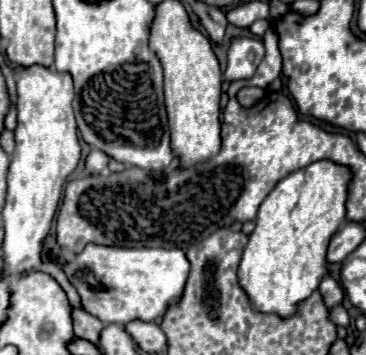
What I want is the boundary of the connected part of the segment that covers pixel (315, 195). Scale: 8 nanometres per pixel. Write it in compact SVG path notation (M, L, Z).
M316 161L284 177L260 205L256 229L242 253L238 277L252 305L262 313L290 317L296 303L310 297L326 275L326 247L344 221L350 171L332 161Z

